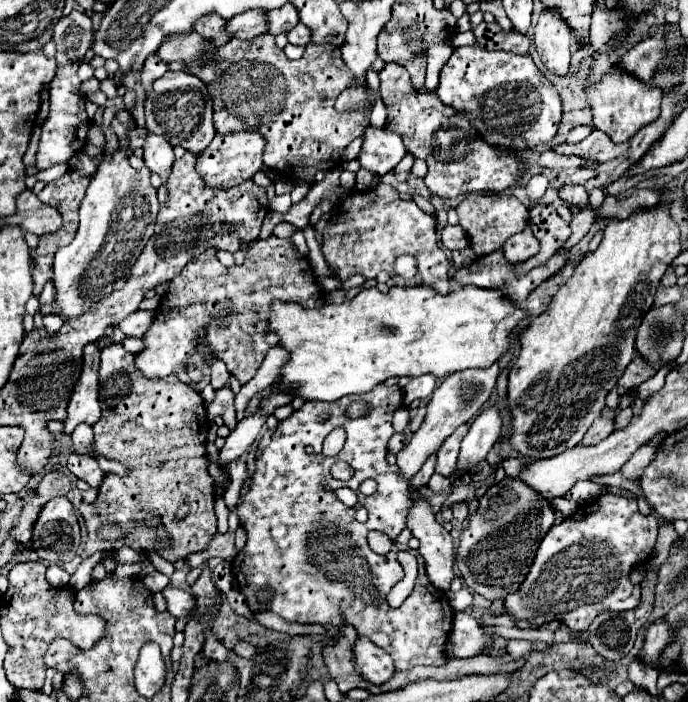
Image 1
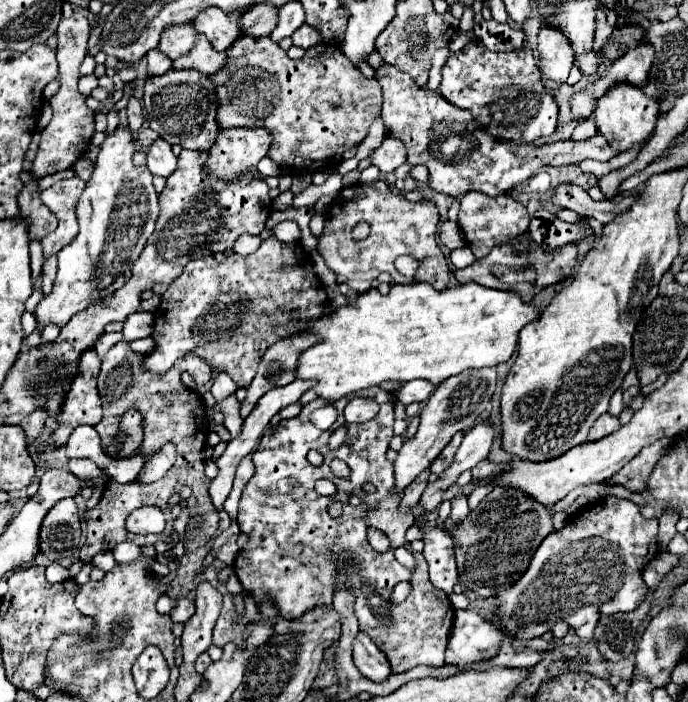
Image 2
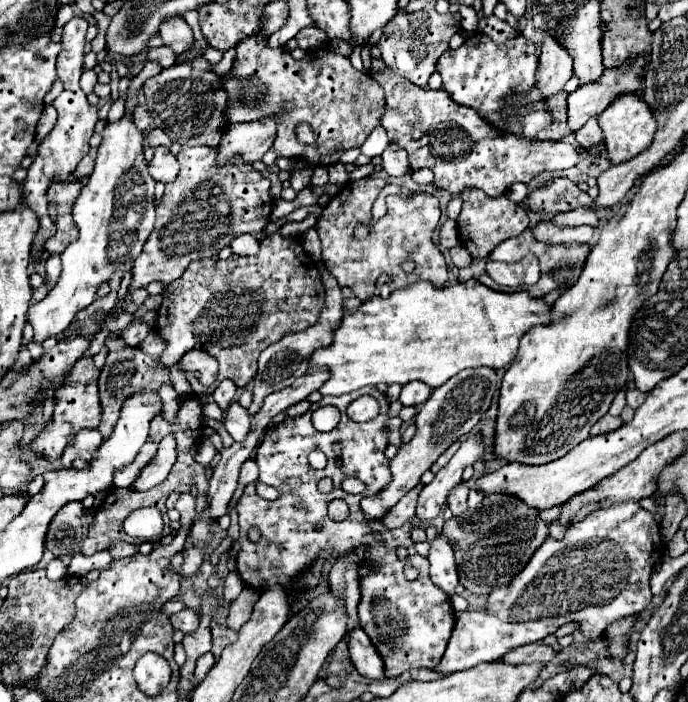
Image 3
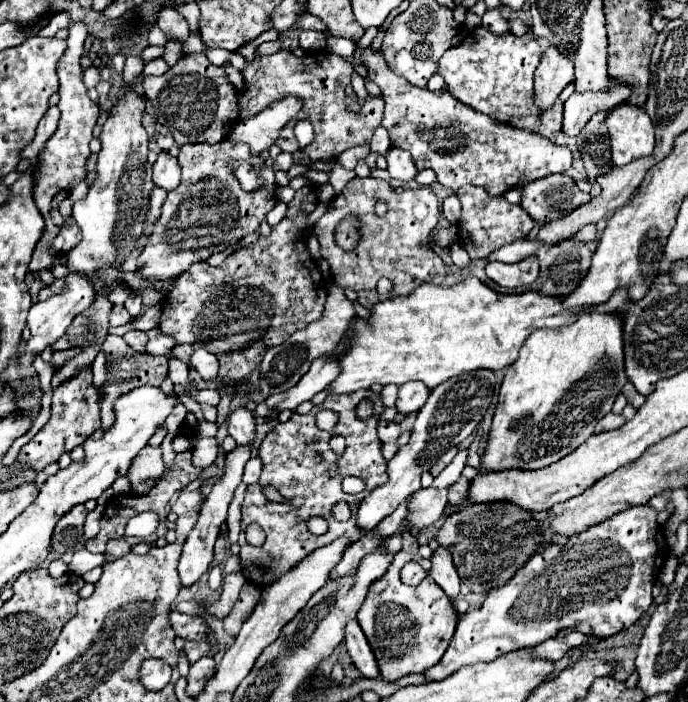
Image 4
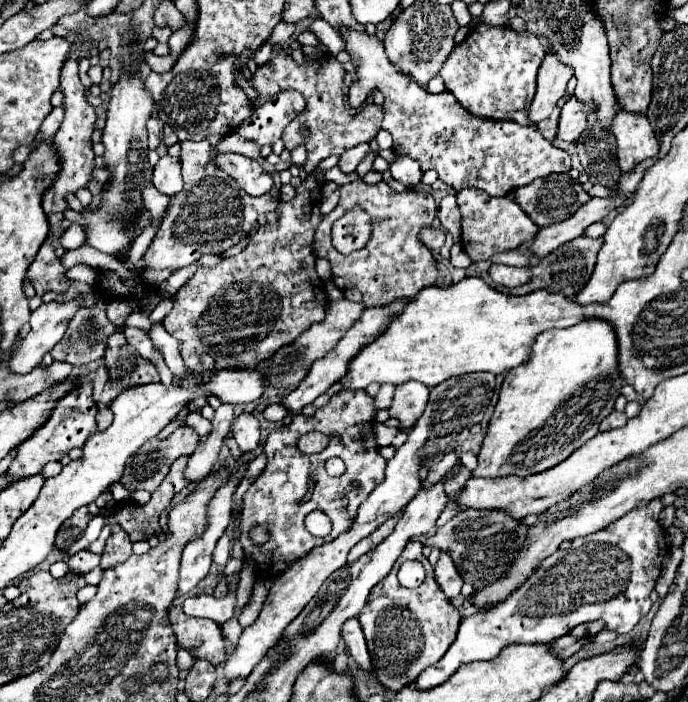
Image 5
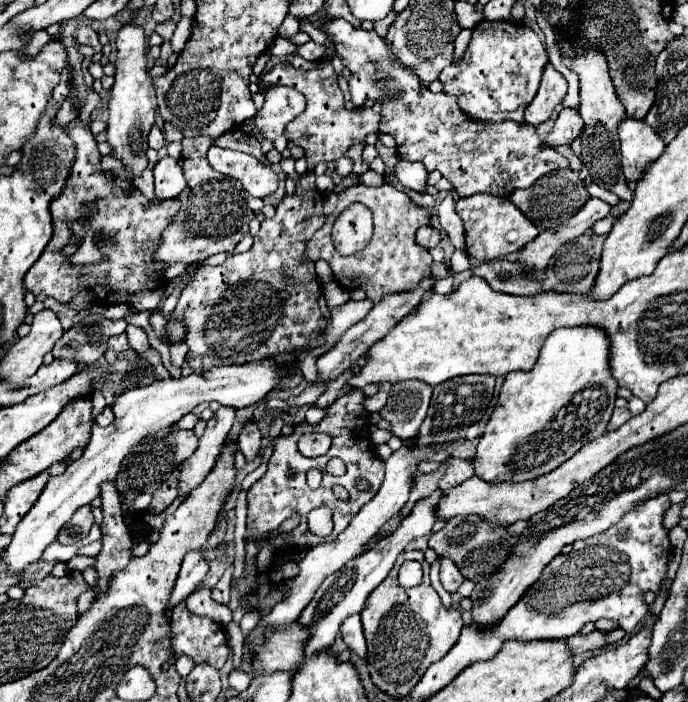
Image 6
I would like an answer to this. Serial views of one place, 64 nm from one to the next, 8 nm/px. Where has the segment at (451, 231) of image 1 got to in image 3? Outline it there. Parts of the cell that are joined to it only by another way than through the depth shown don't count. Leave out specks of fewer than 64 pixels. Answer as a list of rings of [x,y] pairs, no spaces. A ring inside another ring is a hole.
[[[446,220],[444,226],[440,228],[438,238],[440,238],[440,244],[442,244],[444,248],[454,248],[454,246],[458,246],[458,244],[460,244],[460,238],[458,238],[456,222],[454,222],[454,220]]]

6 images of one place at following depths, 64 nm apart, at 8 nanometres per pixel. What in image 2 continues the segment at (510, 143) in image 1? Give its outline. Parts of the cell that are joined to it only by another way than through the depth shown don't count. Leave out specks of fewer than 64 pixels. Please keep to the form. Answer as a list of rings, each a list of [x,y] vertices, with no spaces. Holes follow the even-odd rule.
[[[474,40],[460,52],[450,54],[446,60],[442,68],[440,92],[450,104],[470,110],[476,122],[492,136],[516,144],[546,140],[556,130],[558,106],[552,94],[544,88],[540,70],[528,46],[526,50],[490,52],[482,42]]]

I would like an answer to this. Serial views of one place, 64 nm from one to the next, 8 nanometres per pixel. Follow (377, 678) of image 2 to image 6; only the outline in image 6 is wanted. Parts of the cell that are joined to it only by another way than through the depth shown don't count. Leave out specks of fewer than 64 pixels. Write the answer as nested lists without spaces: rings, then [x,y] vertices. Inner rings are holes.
[[[352,614],[350,618],[346,618],[344,624],[340,626],[340,632],[342,632],[346,646],[352,652],[356,652],[360,658],[366,658],[366,640],[364,640],[364,632],[362,632],[360,614]]]

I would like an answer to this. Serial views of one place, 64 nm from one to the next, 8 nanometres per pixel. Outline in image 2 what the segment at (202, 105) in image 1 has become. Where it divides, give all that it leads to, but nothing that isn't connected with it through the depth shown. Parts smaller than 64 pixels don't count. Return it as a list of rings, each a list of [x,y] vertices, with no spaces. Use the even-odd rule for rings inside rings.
[[[170,68],[162,76],[146,80],[144,90],[144,110],[146,126],[156,130],[168,144],[180,144],[182,148],[210,150],[216,142],[220,126],[216,122],[218,96],[210,76],[198,70],[174,70]]]

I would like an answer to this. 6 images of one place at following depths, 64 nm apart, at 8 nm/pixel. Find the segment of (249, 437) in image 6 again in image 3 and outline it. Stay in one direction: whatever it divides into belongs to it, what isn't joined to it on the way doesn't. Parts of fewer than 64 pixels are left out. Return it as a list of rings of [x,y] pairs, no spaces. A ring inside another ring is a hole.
[[[238,402],[230,404],[230,408],[226,410],[226,422],[224,422],[228,434],[236,440],[242,442],[248,432],[250,432],[250,414],[248,410],[244,410]]]

